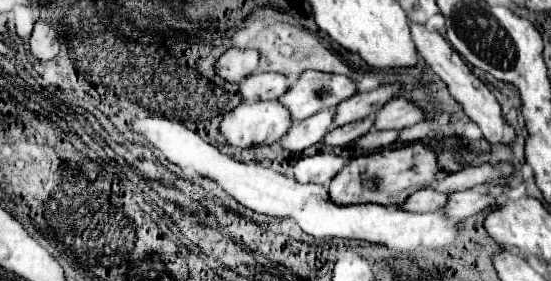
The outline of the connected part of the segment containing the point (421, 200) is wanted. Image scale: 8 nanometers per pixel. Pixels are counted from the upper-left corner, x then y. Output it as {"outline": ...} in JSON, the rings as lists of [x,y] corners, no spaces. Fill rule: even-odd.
{"outline":[[[430,187],[426,189],[420,189],[420,191],[414,191],[414,195],[410,195],[410,199],[406,199],[406,203],[400,203],[398,207],[402,207],[404,211],[410,211],[410,213],[426,213],[426,211],[436,211],[436,207],[444,205],[446,203],[446,197],[444,193],[438,193]]]}

